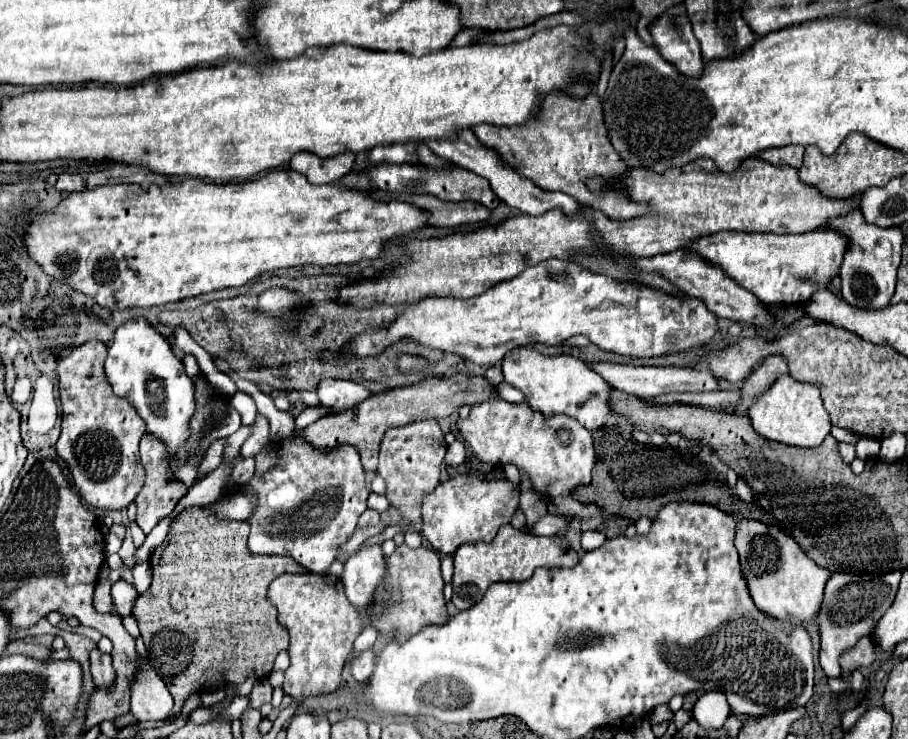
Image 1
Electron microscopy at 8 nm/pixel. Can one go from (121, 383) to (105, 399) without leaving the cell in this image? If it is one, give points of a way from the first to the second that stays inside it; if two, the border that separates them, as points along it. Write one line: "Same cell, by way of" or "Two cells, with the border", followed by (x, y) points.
Two cells, with the border (108, 346), (105, 374), (107, 375), (109, 386), (112, 386), (113, 392), (118, 397), (132, 404), (137, 414), (145, 421), (146, 434)

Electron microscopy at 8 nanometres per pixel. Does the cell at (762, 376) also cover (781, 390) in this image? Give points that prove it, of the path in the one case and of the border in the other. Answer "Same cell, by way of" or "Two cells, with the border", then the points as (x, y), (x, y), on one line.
Two cells, with the border (748, 416), (750, 407), (780, 378), (780, 375), (788, 373)

